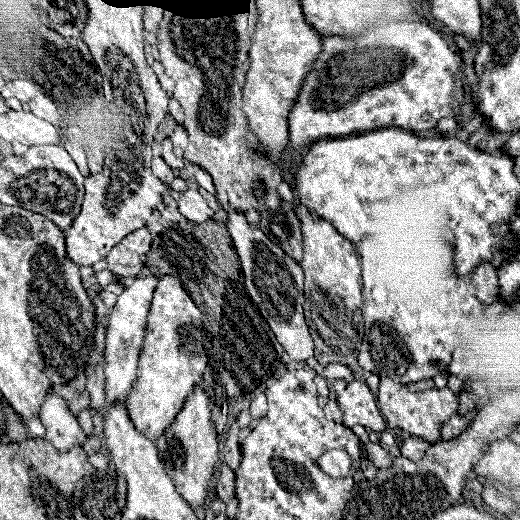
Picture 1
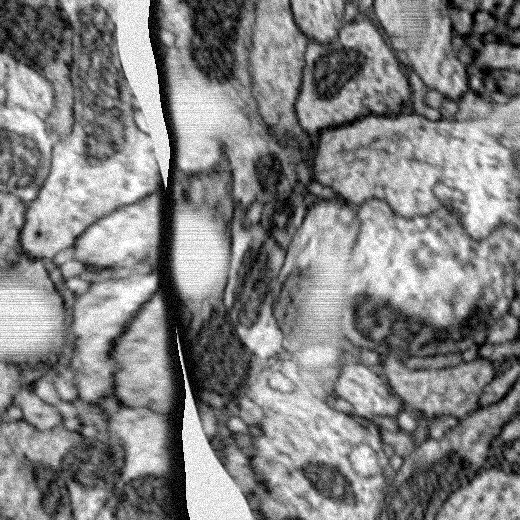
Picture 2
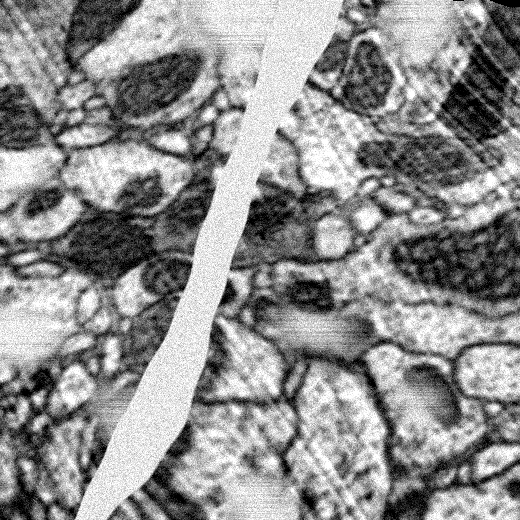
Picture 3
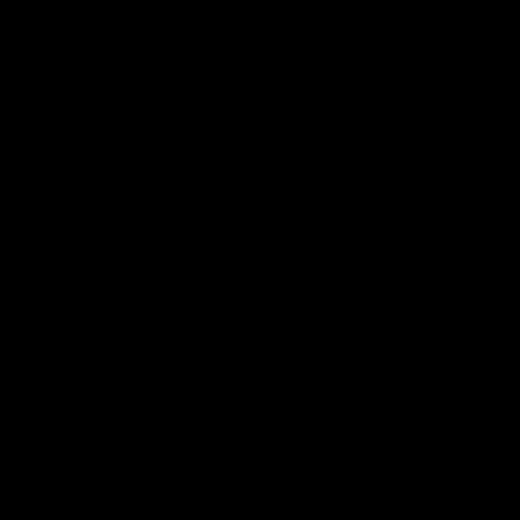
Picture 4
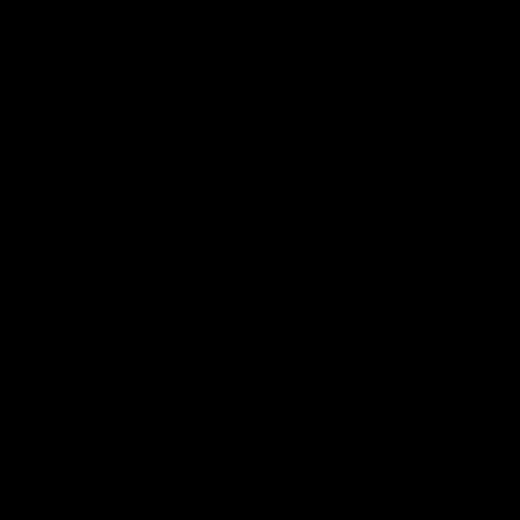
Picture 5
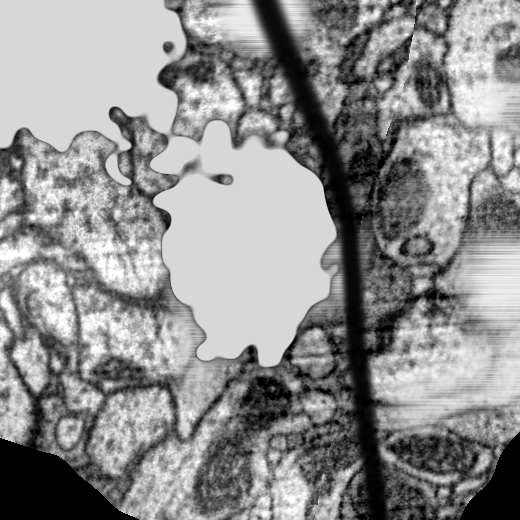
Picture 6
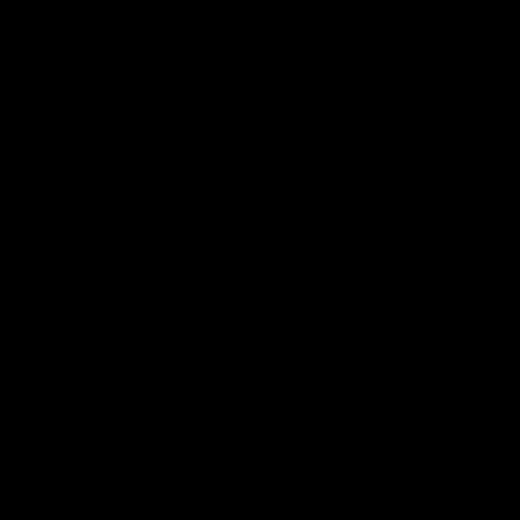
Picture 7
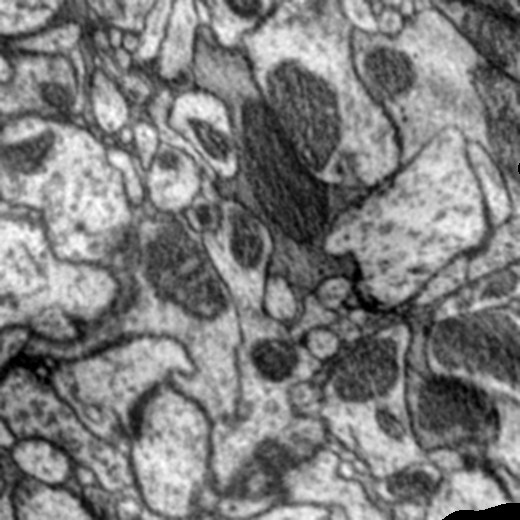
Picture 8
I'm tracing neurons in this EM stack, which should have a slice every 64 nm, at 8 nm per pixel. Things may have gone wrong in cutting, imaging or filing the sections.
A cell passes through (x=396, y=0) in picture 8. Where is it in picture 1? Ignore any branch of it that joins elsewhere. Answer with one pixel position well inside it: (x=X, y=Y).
(x=62, y=429)

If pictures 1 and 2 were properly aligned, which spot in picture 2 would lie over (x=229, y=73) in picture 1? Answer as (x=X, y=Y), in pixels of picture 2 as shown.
(x=229, y=11)

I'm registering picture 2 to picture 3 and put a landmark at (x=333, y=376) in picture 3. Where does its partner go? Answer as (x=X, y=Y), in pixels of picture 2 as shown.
(x=334, y=161)

